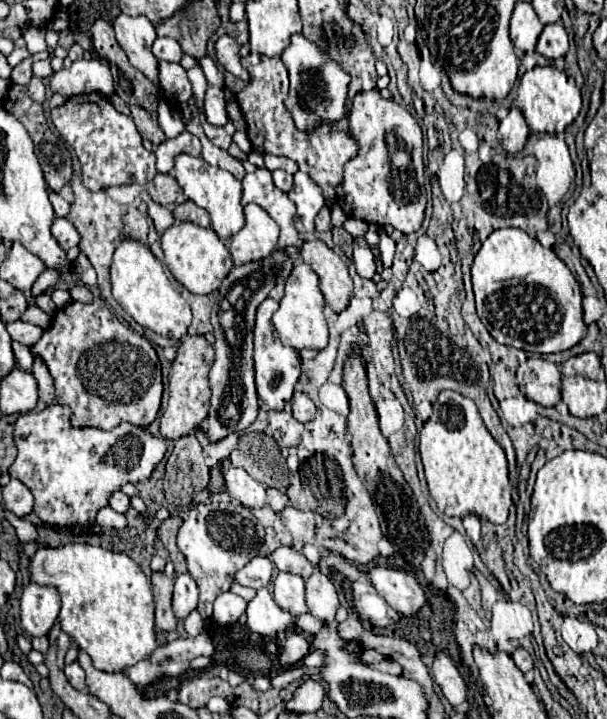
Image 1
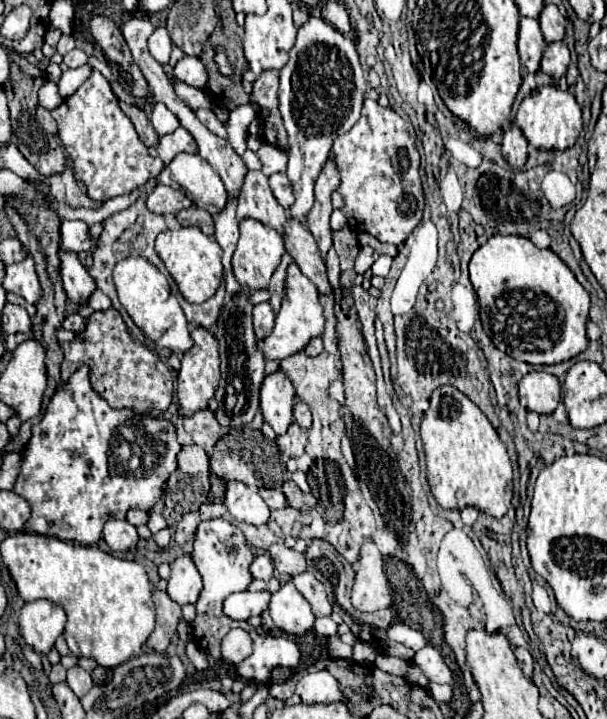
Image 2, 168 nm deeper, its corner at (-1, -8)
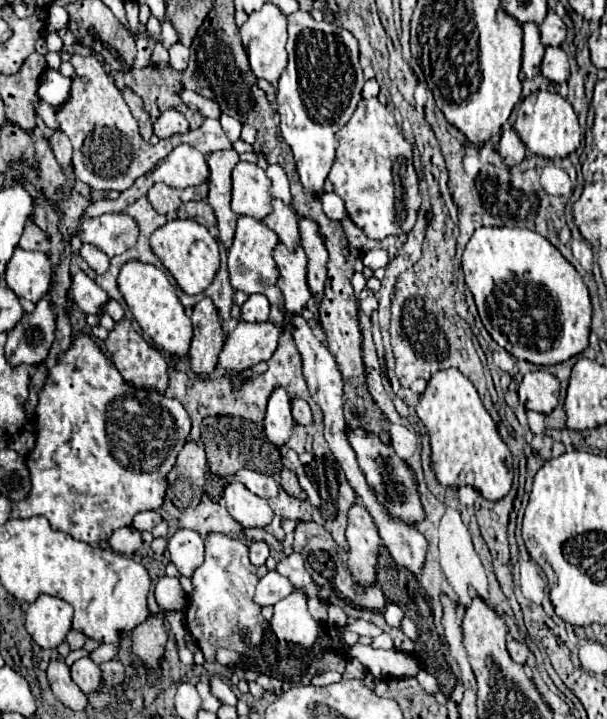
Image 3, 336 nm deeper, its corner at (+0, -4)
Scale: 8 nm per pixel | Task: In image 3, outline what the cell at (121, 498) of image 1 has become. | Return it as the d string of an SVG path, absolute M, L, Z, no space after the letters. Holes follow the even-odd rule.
M152 510L152 512L140 512L140 514L134 516L132 526L134 526L136 530L144 532L144 530L152 530L160 520L162 520L162 516L160 516L158 512L154 512L154 510Z

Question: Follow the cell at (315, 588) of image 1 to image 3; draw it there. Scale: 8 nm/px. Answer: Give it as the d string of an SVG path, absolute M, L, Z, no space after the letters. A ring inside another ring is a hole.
M292 552L290 556L286 556L282 562L278 562L276 572L280 572L282 576L286 576L292 584L296 584L296 588L300 592L304 592L308 598L318 598L318 586L312 580L312 576L308 574L308 570L304 568L304 560L300 554Z

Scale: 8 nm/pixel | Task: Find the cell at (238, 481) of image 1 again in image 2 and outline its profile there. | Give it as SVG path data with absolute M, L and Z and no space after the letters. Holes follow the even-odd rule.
M235 480L227 482L225 506L227 506L229 514L233 518L237 518L239 522L261 526L261 524L267 524L267 520L269 520L269 508L267 508L265 500L261 500L261 496L257 494L255 488L251 488L243 482L235 482Z

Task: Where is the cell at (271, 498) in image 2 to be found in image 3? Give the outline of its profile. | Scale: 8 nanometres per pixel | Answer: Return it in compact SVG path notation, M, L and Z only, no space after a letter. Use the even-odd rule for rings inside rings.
M240 470L236 474L236 478L250 490L254 492L256 496L264 498L264 500L270 500L278 494L278 482L272 478L272 476L264 476L264 474L258 474L258 472L252 472L252 470Z

